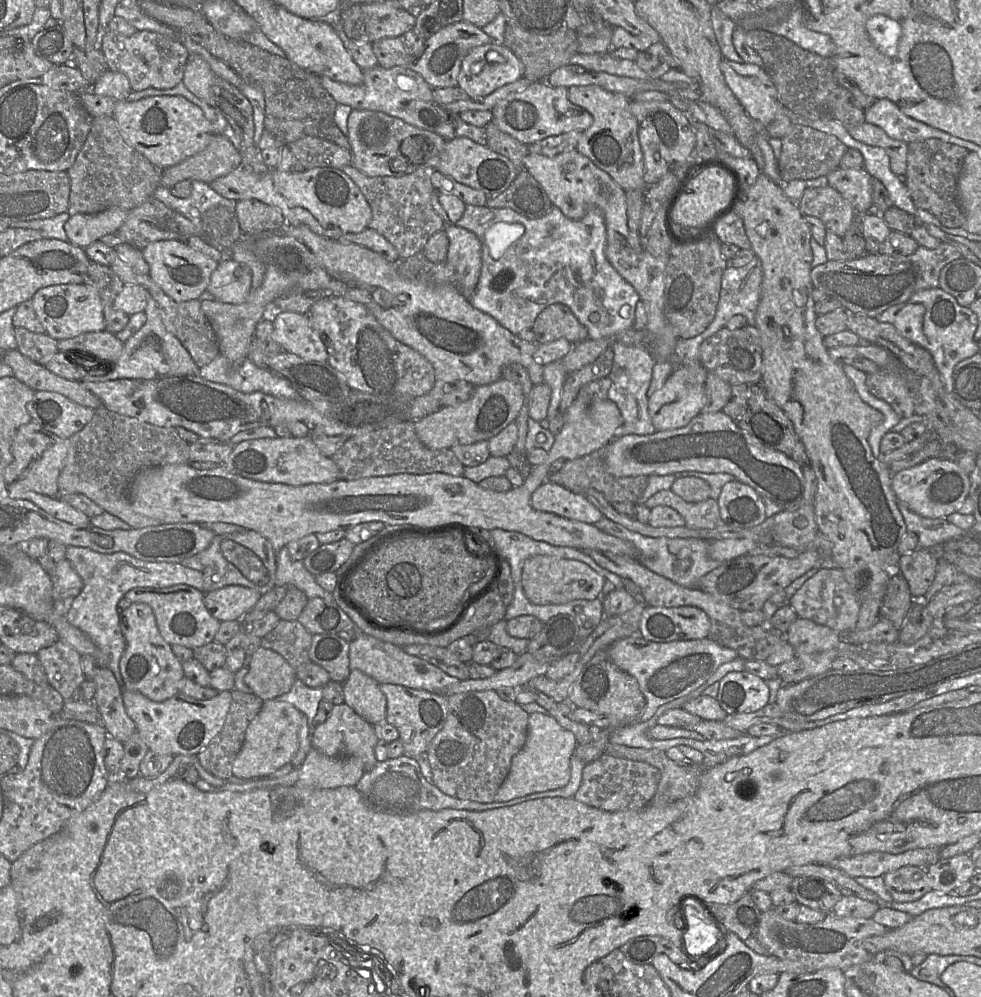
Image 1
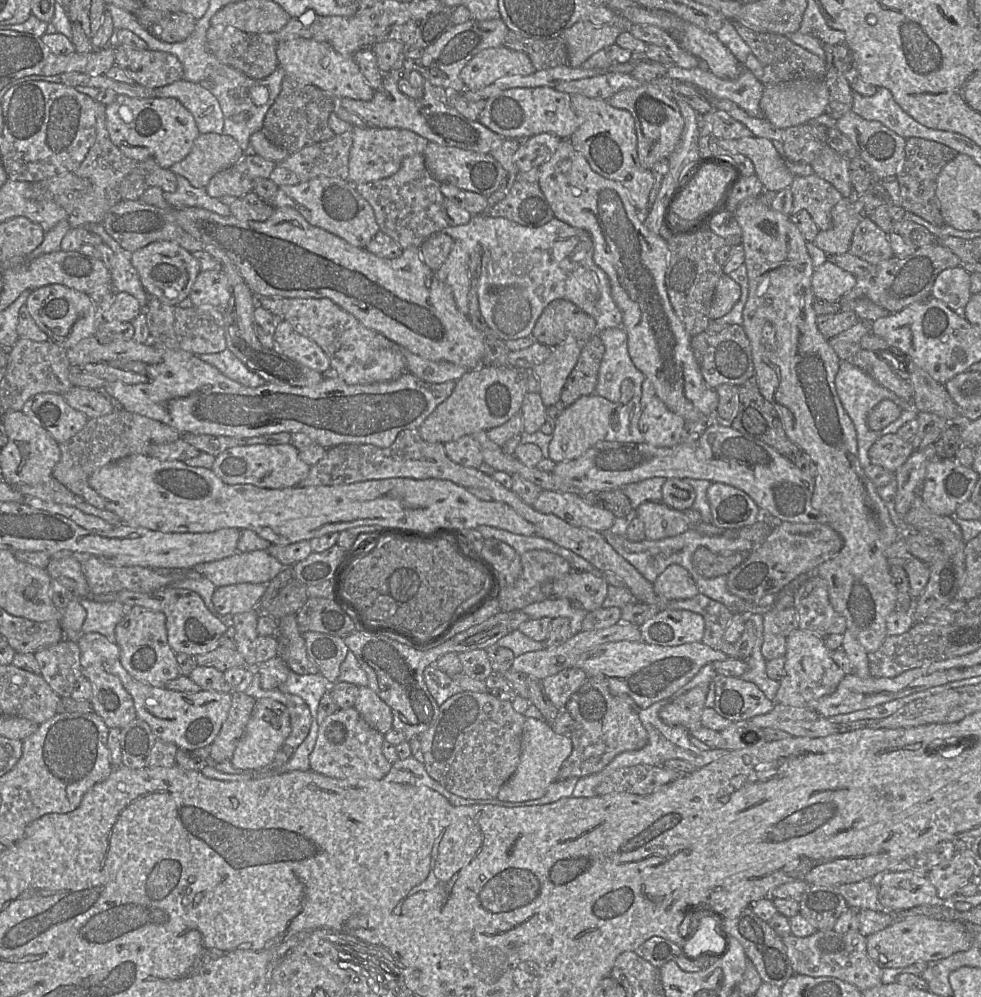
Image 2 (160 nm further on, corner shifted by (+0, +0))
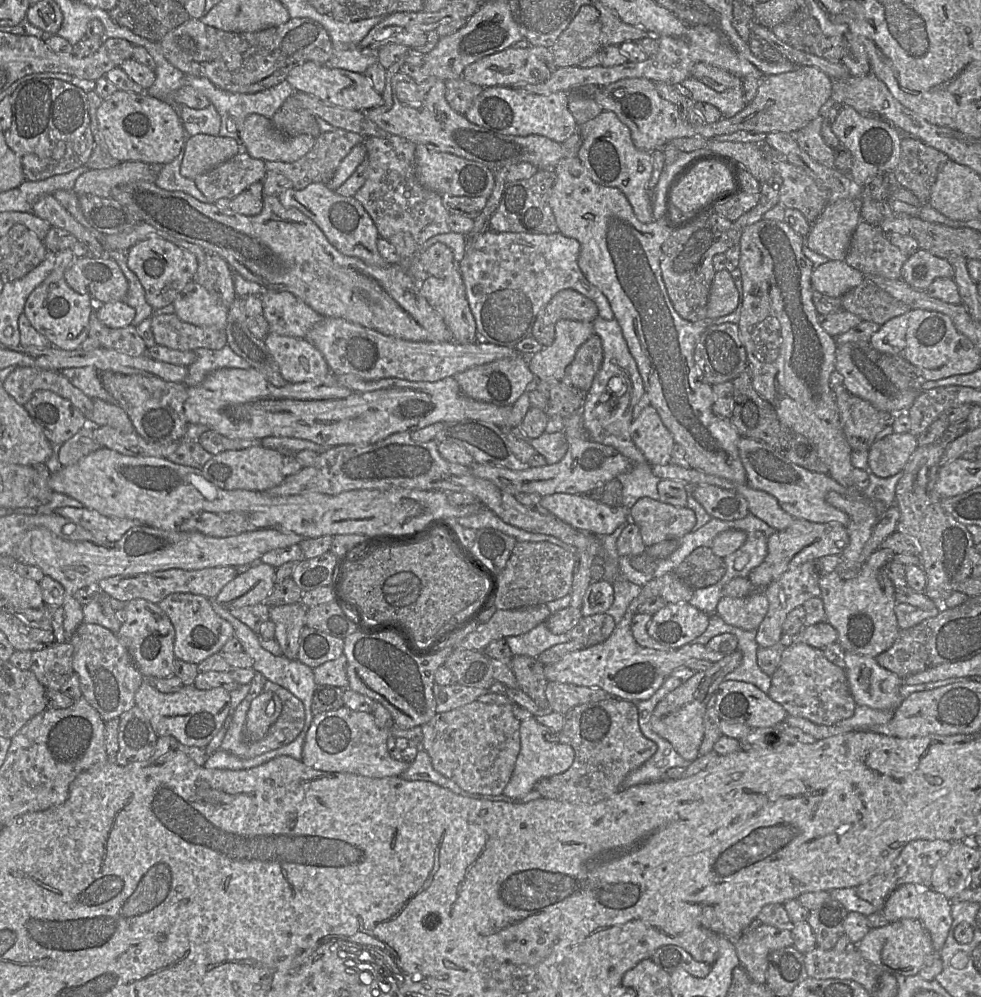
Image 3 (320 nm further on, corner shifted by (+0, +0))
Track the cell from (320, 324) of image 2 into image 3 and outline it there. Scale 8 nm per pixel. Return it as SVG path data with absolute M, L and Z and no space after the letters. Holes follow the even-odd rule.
M263 291L259 296L269 333L305 338L323 318L291 292Z

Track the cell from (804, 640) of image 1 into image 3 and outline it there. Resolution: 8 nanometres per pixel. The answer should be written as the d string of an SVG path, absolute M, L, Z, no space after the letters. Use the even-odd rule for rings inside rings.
M798 639L787 640L780 664L771 675L767 695L779 703L788 715L802 717L819 725L834 725L850 718L857 706L850 693L845 670L830 662L822 649Z

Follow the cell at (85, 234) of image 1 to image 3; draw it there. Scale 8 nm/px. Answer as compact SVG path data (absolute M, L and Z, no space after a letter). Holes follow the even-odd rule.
M71 249L59 252L52 272L33 290L24 307L24 313L34 329L45 336L52 346L62 350L80 348L89 336L90 316L96 305L89 296L74 291L65 280L64 273L75 259Z

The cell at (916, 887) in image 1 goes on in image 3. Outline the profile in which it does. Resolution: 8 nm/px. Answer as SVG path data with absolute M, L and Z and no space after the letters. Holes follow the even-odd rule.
M909 883L899 886L888 896L881 912L890 923L901 919L915 919L922 923L930 934L934 954L933 958L920 970L918 975L927 981L935 980L935 977L943 971L943 963L939 953L945 944L953 922L949 899L934 891L931 887Z

